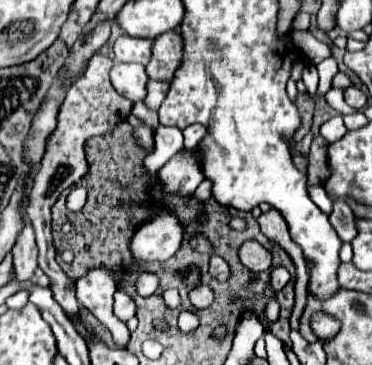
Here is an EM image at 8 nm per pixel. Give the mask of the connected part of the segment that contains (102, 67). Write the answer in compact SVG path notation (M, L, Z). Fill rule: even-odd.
M97 53L97 55L93 55L93 59L89 59L85 75L69 87L65 101L57 115L57 129L49 135L49 143L47 143L45 155L41 159L41 167L39 167L39 173L35 175L35 183L33 183L33 189L29 195L31 203L27 207L27 217L33 223L35 237L37 237L39 267L49 275L49 279L53 283L51 291L53 291L55 301L69 315L77 315L77 311L81 311L81 303L77 301L73 279L69 279L55 261L55 247L53 247L53 239L51 239L51 207L67 187L79 183L83 179L83 175L87 173L85 141L89 137L105 135L105 133L113 131L113 127L117 127L119 121L127 121L127 117L133 109L133 103L129 99L125 99L123 95L119 95L109 81L109 71L113 69L113 65L115 65L113 59L109 59L103 53Z

